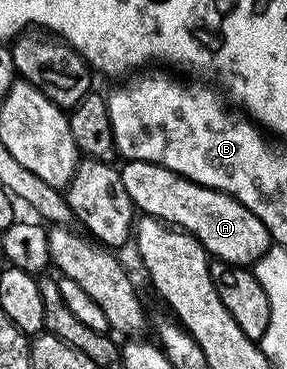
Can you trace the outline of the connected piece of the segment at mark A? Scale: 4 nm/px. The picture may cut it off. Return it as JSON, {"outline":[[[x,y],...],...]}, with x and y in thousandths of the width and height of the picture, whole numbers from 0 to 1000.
{"outline":[[[446,436],[418,466],[432,518],[446,518],[470,569],[669,634],[735,699],[871,724],[941,678],[941,629],[920,604],[791,523],[711,507],[544,442]]]}

